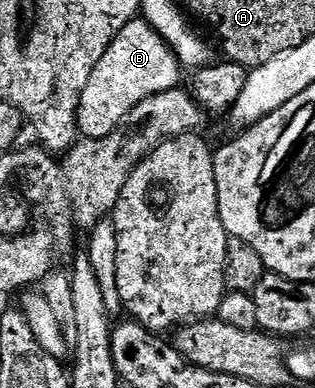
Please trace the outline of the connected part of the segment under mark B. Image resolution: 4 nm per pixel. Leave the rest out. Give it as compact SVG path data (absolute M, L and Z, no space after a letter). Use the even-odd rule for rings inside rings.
M142 18L129 21L117 34L117 38L113 38L101 62L97 62L81 94L79 108L75 111L78 135L96 140L115 132L145 98L176 87L180 83L179 72L181 73L179 59L150 24Z

